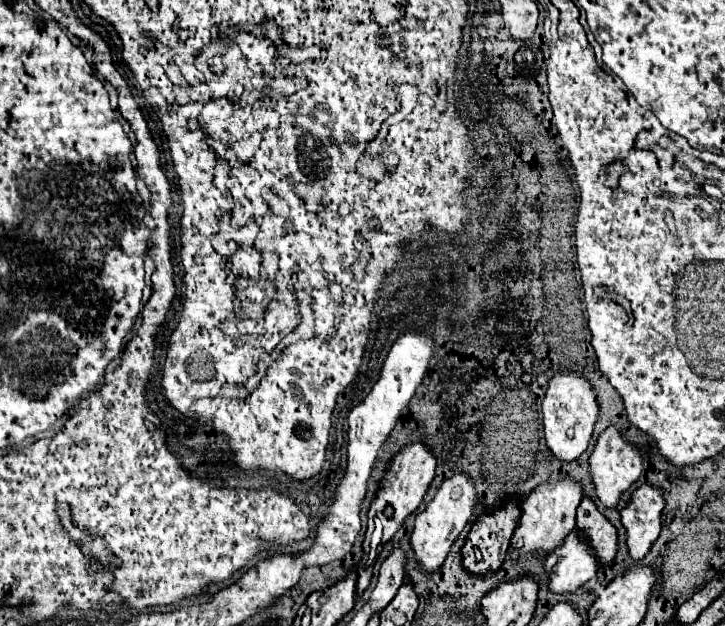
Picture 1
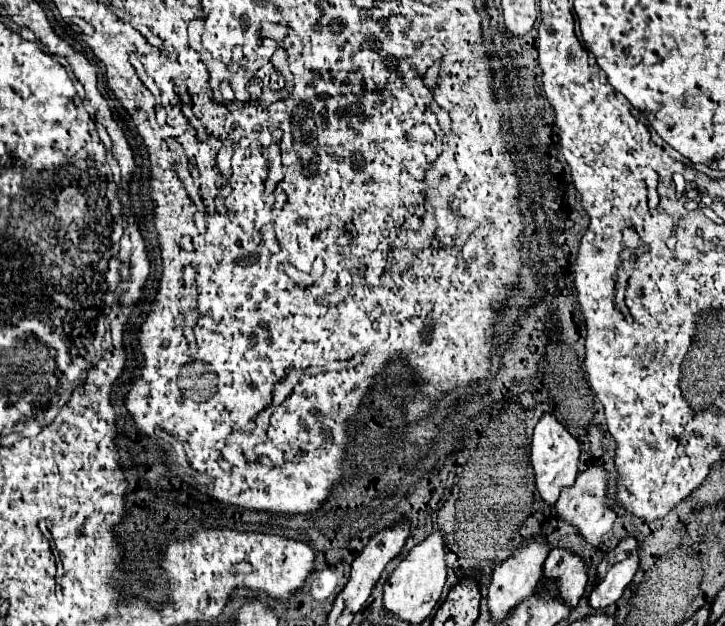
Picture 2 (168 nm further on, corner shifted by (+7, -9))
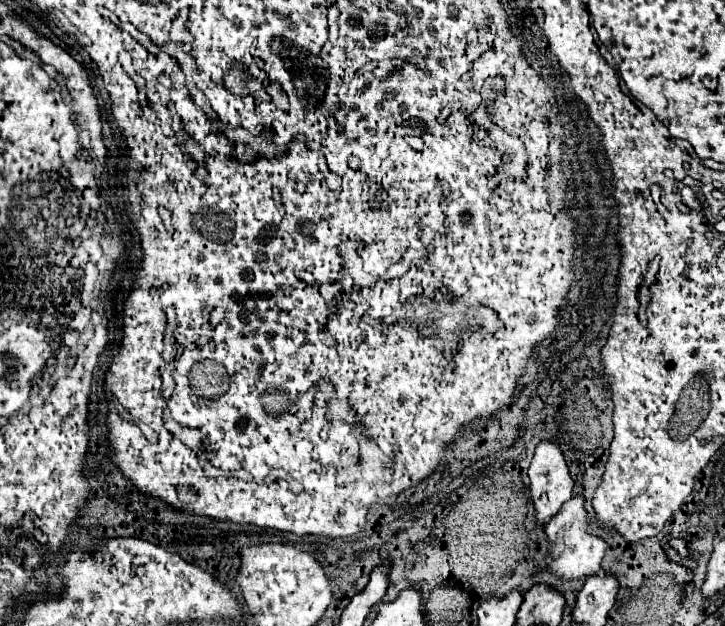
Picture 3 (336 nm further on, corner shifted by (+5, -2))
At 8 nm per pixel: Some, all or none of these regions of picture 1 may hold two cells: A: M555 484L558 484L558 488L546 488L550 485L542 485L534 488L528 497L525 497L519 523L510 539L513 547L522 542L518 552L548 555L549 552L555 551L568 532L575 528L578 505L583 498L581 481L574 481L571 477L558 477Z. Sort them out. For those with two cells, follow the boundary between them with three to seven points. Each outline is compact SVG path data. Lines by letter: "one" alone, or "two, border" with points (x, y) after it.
A: one

